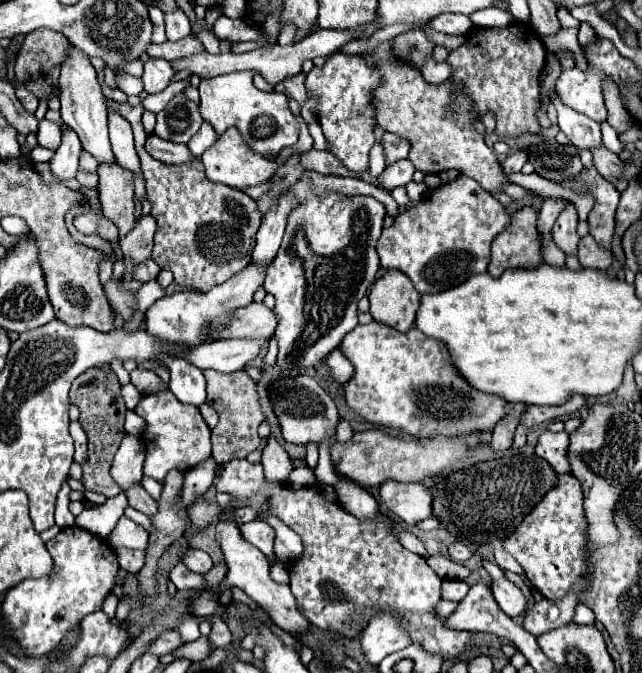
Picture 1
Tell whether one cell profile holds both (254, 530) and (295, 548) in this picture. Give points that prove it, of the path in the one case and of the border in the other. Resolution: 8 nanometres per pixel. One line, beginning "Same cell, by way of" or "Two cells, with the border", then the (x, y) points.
Two cells, with the border (266, 521), (274, 529), (275, 560)

